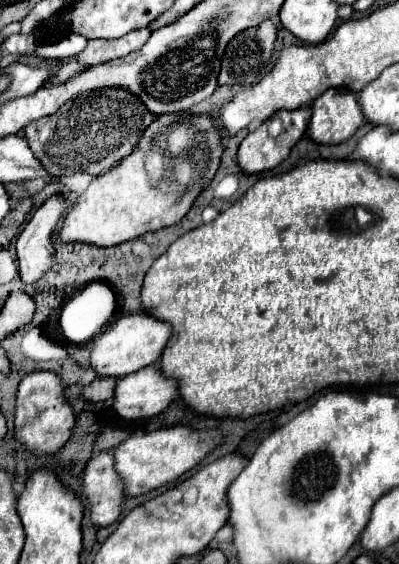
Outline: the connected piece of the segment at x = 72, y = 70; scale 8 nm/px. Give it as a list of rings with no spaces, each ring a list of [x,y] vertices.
[[[68,61],[66,65],[62,65],[62,67],[60,67],[60,71],[56,71],[56,73],[52,75],[52,79],[58,79],[58,81],[66,81],[68,77],[72,77],[72,75],[80,73],[82,69],[86,69],[86,67],[82,67],[82,65],[76,65],[76,61]]]

